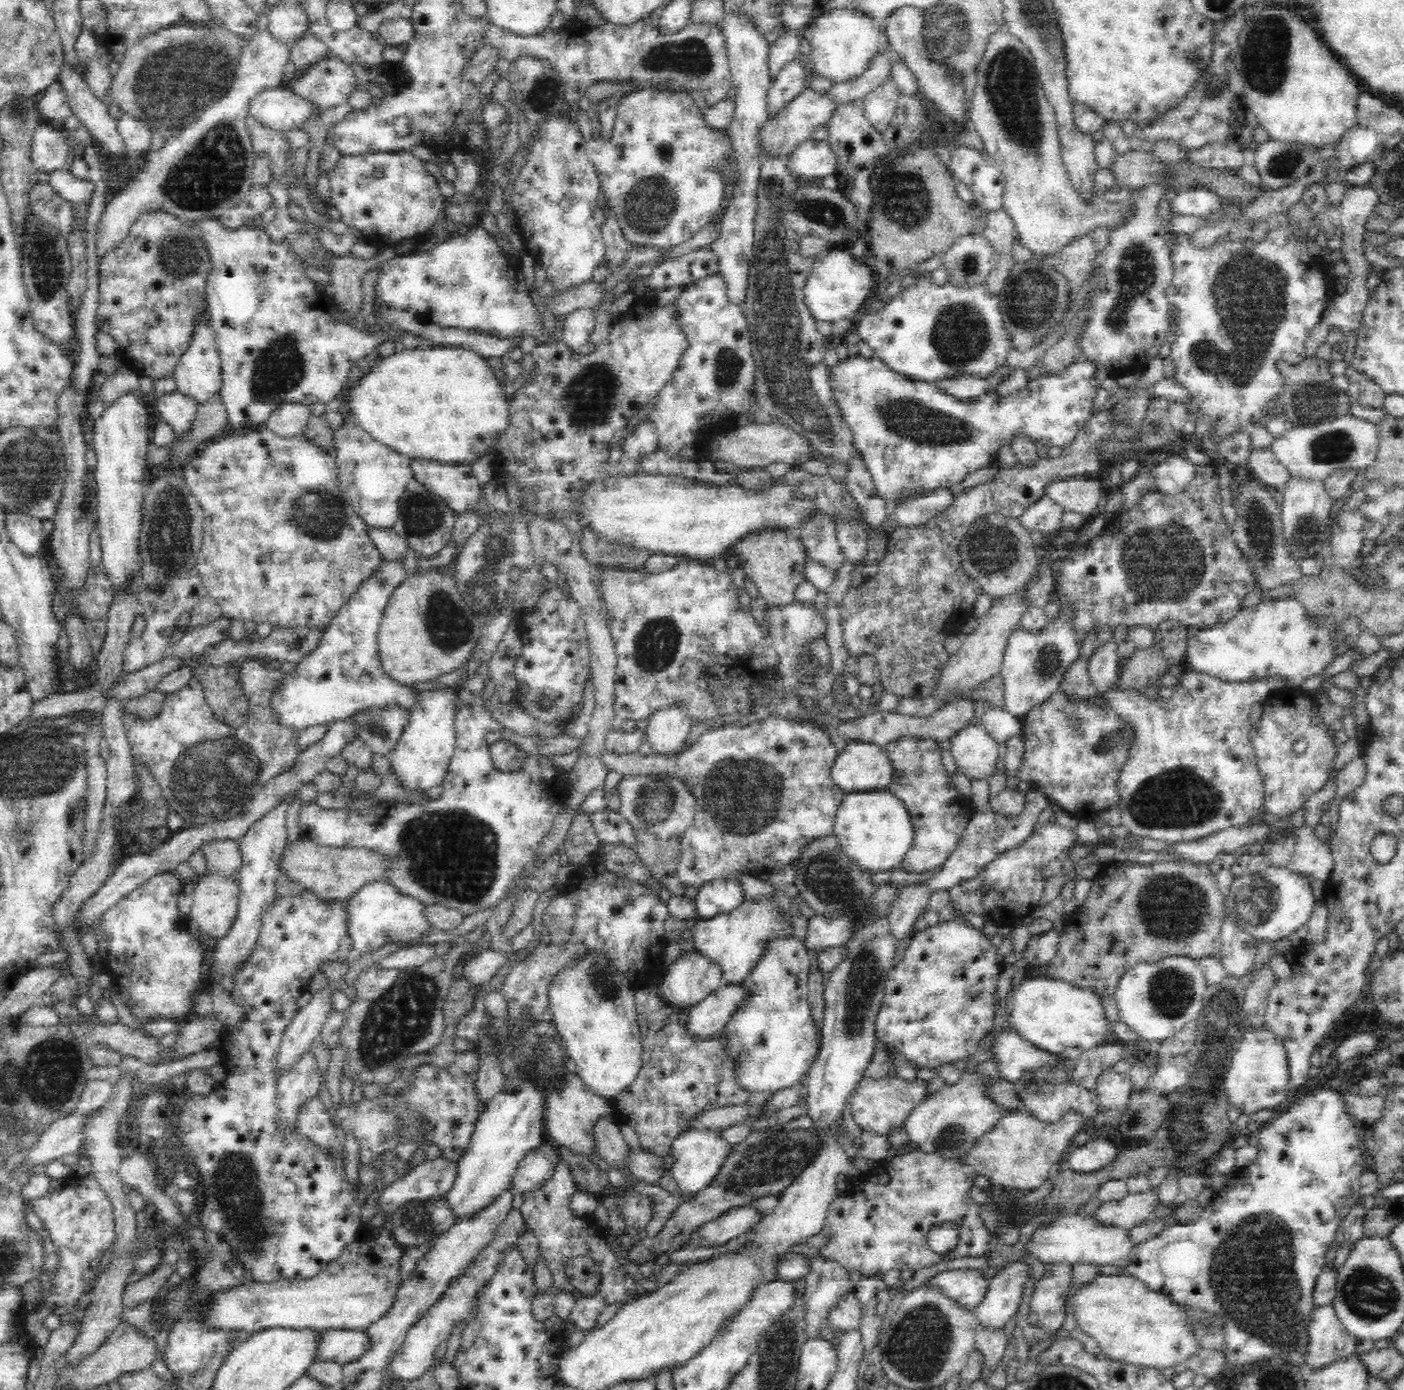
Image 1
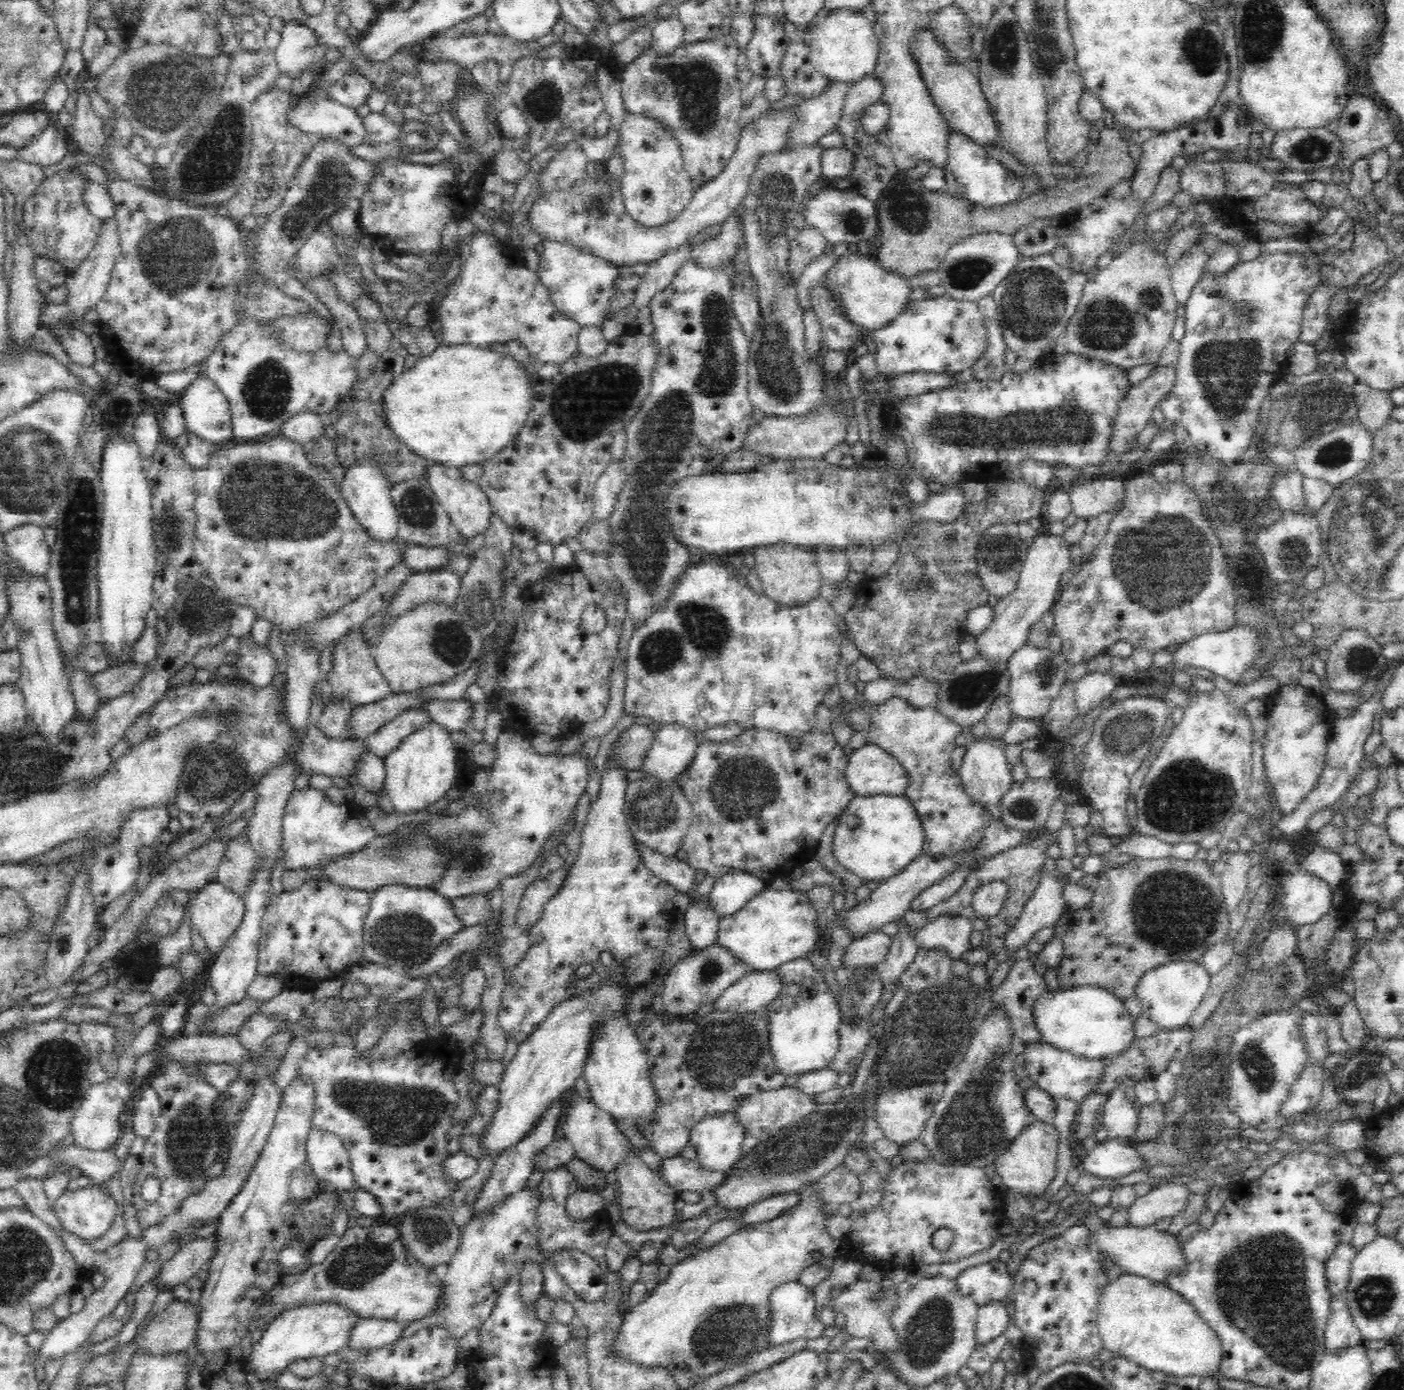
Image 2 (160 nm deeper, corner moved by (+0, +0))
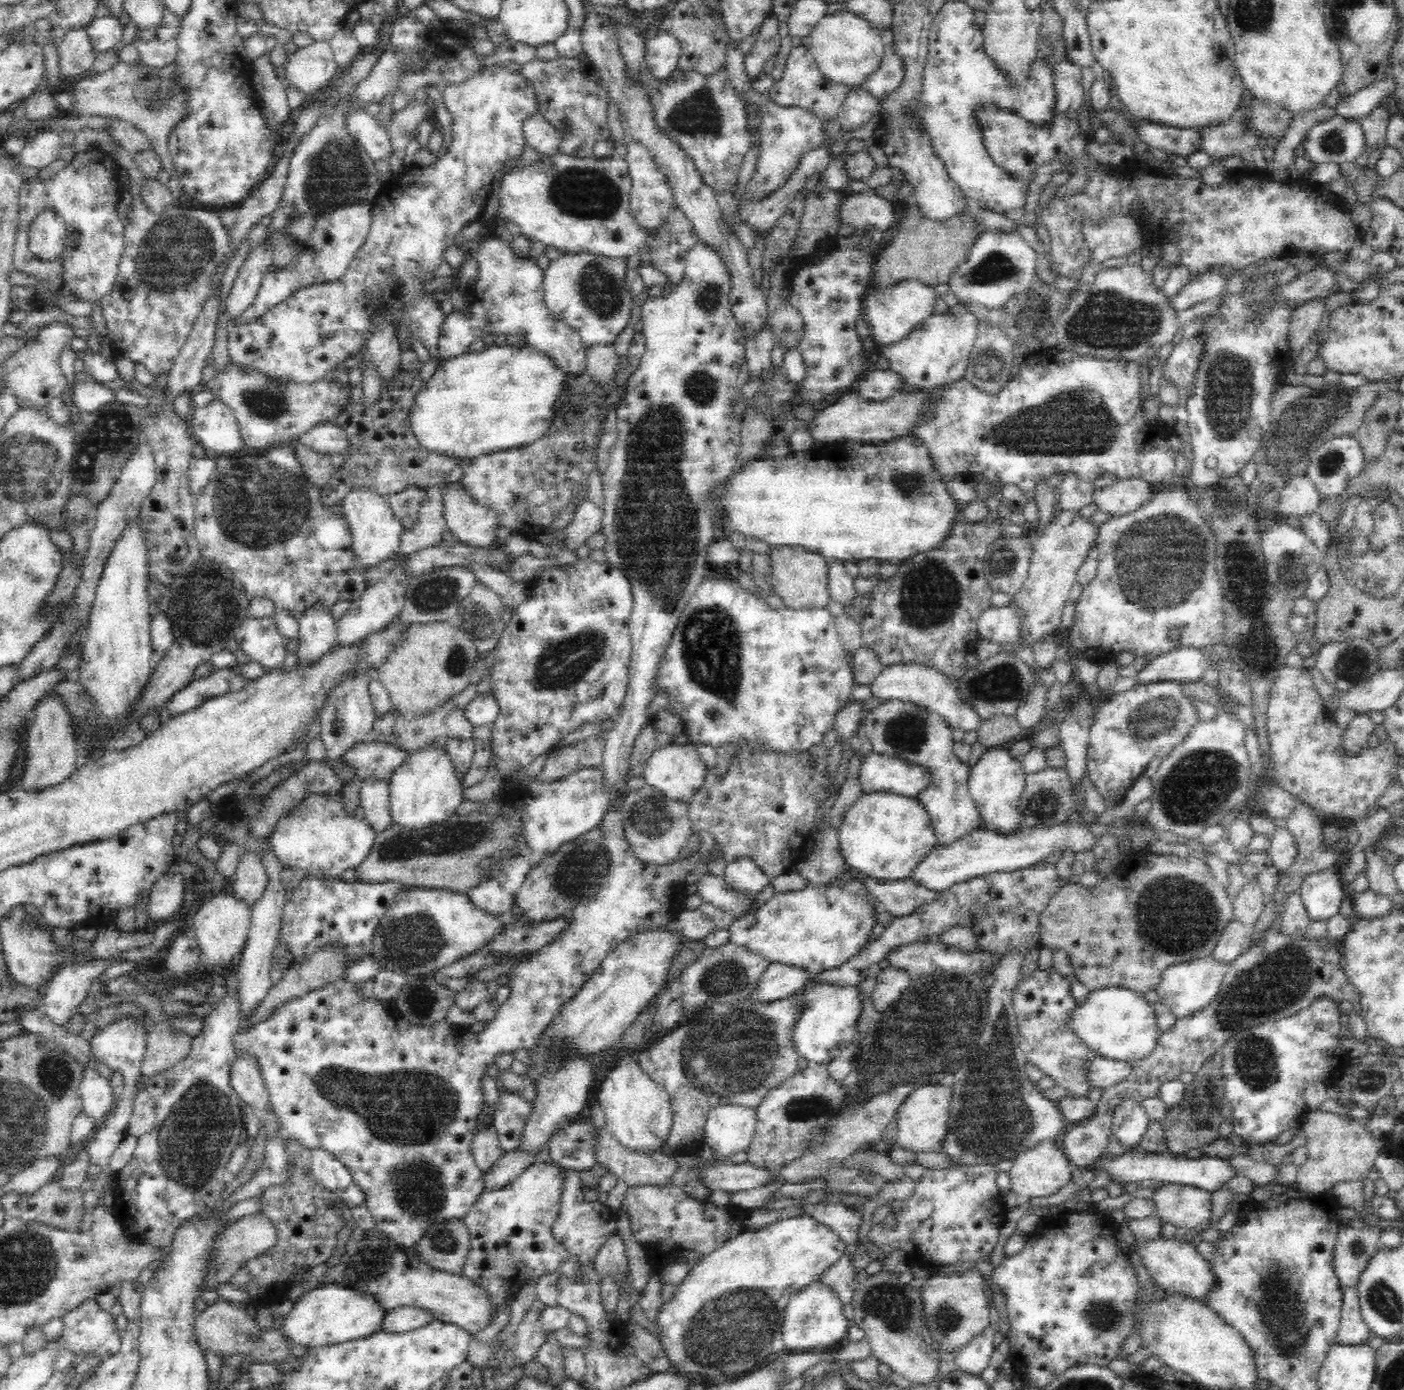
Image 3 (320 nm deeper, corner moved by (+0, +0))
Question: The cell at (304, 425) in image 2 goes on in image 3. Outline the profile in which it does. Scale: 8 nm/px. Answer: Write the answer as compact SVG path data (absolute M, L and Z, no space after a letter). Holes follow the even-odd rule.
M332 421L312 424L308 429L293 437L293 442L330 454L344 454L347 446L345 433Z

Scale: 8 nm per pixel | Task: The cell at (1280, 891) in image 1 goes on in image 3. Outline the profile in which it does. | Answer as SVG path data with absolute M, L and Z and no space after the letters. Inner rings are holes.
M1330 868L1308 874L1302 880L1298 894L1306 917L1311 922L1316 920L1327 922L1339 912L1344 898L1339 873Z

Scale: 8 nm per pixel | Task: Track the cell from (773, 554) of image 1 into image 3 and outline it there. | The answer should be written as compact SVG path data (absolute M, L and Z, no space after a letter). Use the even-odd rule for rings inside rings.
M780 545L771 547L771 553L764 552L768 563L764 585L772 594L780 596L784 606L790 608L820 608L830 599L826 578L826 558L820 553L810 552L805 547Z

